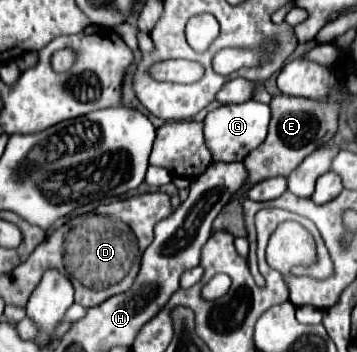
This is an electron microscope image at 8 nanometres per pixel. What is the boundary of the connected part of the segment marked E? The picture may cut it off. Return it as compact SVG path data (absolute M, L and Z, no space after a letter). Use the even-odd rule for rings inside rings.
M333 92L327 100L277 94L271 98L269 108L271 108L271 124L265 142L243 158L247 178L249 178L245 180L245 188L251 188L257 182L263 182L273 176L289 176L303 162L303 158L307 158L313 150L327 144L337 132L341 94Z

